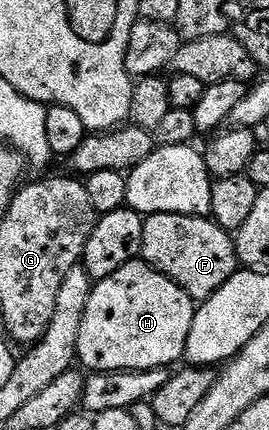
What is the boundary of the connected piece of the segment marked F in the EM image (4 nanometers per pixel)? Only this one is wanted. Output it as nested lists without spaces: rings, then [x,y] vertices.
[[[157,213],[144,218],[145,237],[141,237],[142,262],[154,271],[169,277],[189,297],[202,301],[213,297],[229,277],[240,270],[235,240],[232,232],[221,229],[214,219],[201,215],[178,215],[177,213]]]

